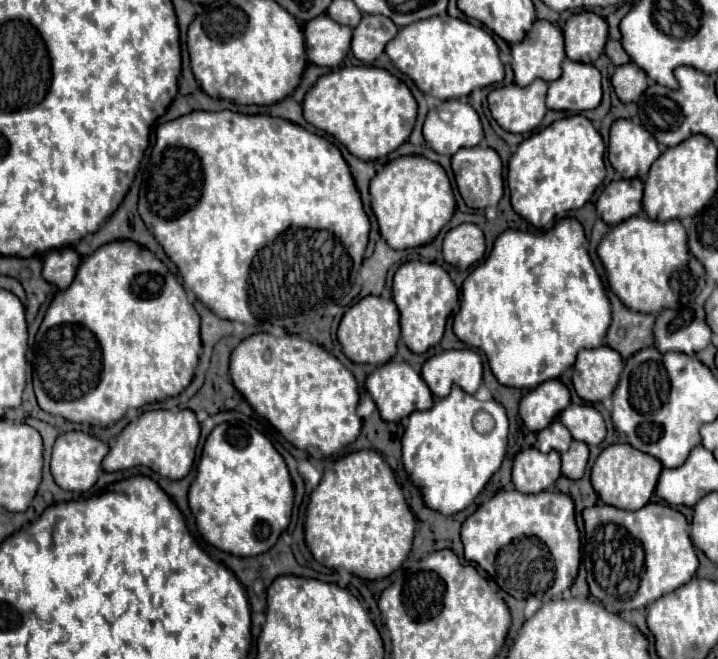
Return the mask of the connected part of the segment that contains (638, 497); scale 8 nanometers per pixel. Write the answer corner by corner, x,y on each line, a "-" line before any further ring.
611,444
595,460
593,470
591,470
591,484
603,504
619,506
621,510
633,512
633,510
643,508
649,502
649,498
655,490
657,478
661,474
661,468
663,466
657,458
639,452
629,444

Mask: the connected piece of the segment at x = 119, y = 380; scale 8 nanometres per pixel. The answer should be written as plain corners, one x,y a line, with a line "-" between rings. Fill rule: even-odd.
127,240
109,242
101,248
97,248
91,256
81,260
81,266
77,270
73,284
67,290
59,292
53,298
51,306
47,308
47,314
45,314
41,326
39,326
39,332
37,332
35,344
33,344
33,388
35,388
35,396
37,396
39,406
53,416
63,416
69,422
111,426
117,420
121,420
129,408
141,408
141,406
151,404
151,402
159,402
159,400
167,400
171,396
179,396
193,380
195,366
197,366
197,360
199,360
199,350
201,350
199,314
189,304
187,294
185,294
183,286
177,282
177,278
147,248
141,248
141,246
127,242

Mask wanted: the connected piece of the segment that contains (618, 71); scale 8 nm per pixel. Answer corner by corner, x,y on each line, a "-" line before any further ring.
629,62
615,68
611,84
621,102
635,102
647,88
647,74
639,66

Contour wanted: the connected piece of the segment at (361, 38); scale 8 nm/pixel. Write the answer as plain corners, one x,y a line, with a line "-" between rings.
365,14
359,26
353,30
351,52
361,62
373,62
387,46
391,38
395,38
397,26
387,16
369,16

